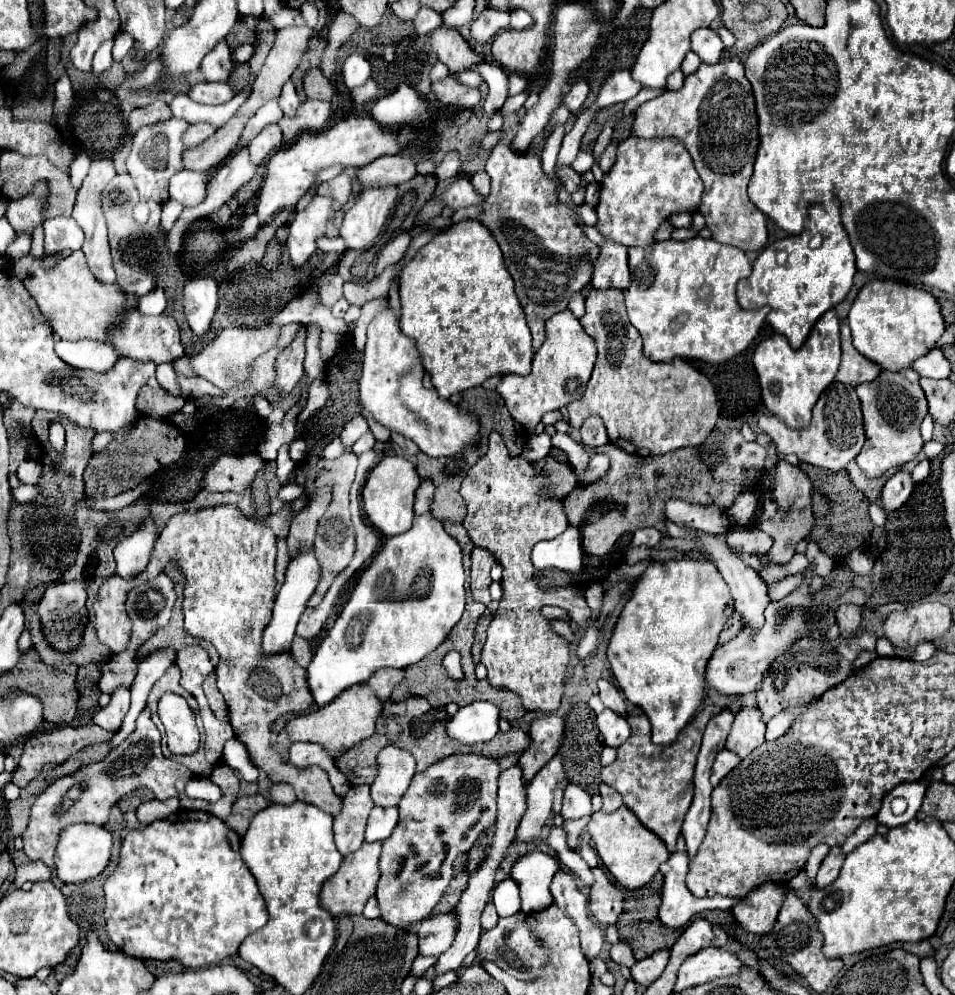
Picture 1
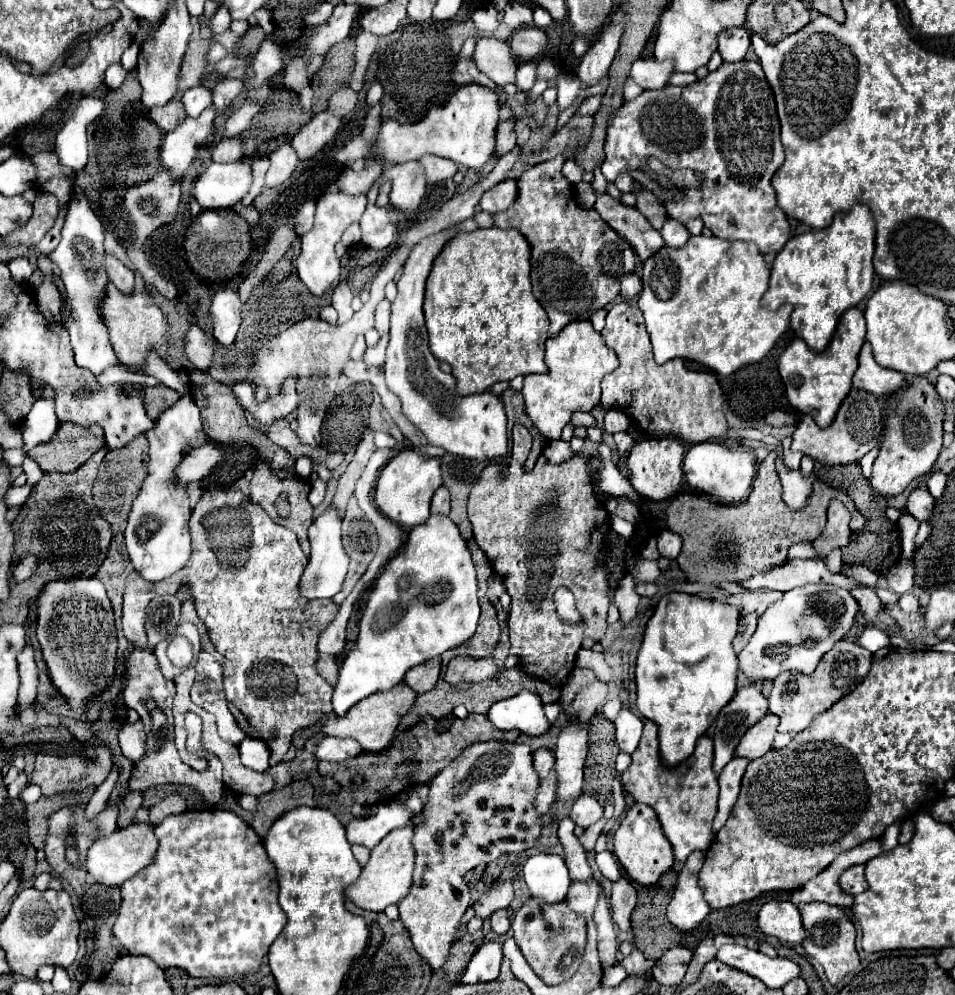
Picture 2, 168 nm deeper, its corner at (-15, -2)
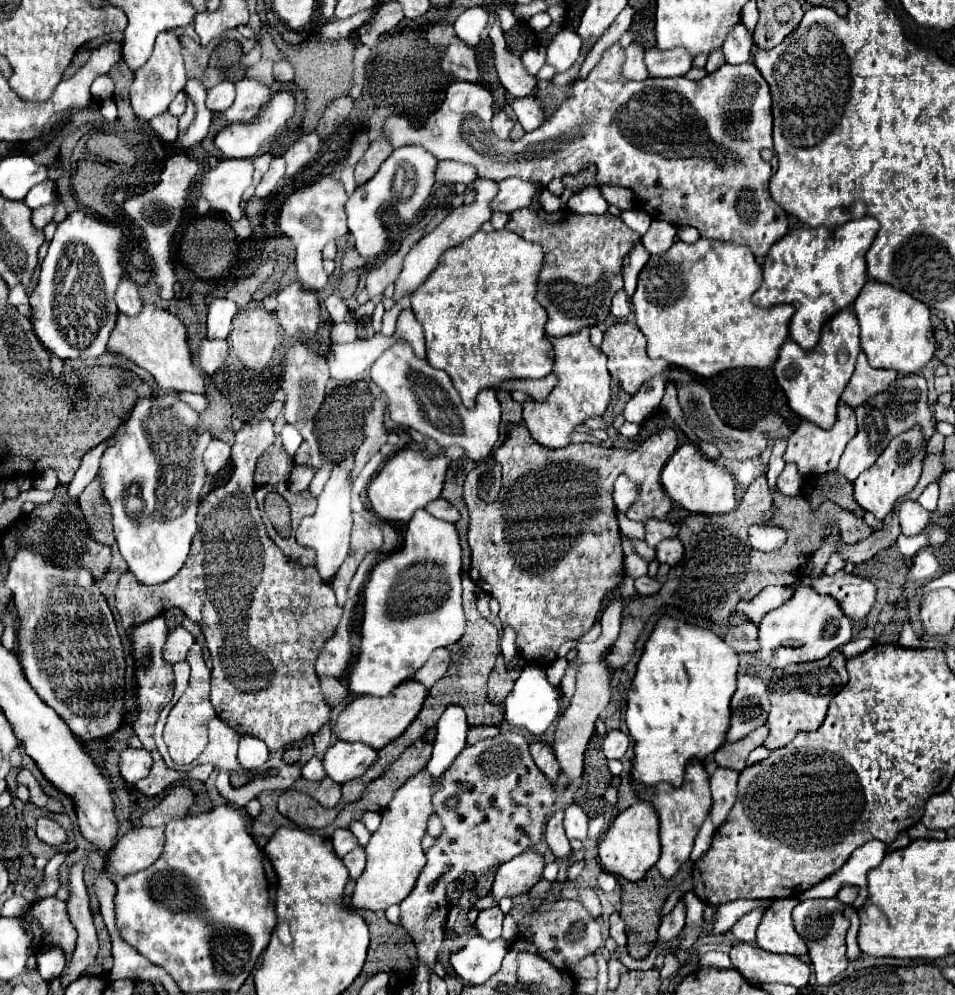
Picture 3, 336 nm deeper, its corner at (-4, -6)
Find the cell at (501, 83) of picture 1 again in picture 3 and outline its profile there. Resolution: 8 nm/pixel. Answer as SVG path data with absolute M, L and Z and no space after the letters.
M539 46L539 48L527 50L527 52L521 56L521 60L523 60L525 68L527 68L531 74L537 74L537 72L541 70L541 66L545 64L545 54L547 54L545 46Z

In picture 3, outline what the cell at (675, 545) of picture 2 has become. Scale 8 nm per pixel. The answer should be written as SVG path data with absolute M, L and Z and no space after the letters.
M679 538L663 540L655 550L657 550L657 560L661 564L669 564L669 566L675 566L683 556L683 544Z

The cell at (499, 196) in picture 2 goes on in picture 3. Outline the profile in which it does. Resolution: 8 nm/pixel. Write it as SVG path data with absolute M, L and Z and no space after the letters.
M509 178L499 184L497 200L493 200L493 210L499 212L515 212L521 208L527 208L535 196L539 196L545 190L541 182L527 182L521 178Z

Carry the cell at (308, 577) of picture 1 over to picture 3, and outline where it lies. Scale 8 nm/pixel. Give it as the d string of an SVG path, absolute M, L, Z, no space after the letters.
M335 466L329 482L325 484L321 496L317 498L317 512L311 516L305 516L299 522L299 528L295 532L299 544L309 546L317 552L317 572L325 582L329 582L335 576L345 556L349 554L349 536L353 526L349 504L351 504L351 472Z

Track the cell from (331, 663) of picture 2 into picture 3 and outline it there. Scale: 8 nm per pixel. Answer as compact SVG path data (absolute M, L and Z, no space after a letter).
M321 678L321 690L325 696L325 702L335 708L341 702L345 702L347 696L347 686L341 680L333 680L333 678Z

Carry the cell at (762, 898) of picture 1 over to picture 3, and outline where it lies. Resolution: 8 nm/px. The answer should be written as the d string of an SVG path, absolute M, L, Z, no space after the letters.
M797 898L773 900L773 904L763 914L763 920L757 928L755 942L759 948L775 954L793 954L803 956L809 952L805 940L795 932L791 910L797 904Z

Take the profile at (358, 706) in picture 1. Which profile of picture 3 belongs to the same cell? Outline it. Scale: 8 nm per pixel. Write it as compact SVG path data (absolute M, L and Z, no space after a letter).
M405 680L405 684L399 684L397 690L393 690L389 696L377 698L377 696L359 696L351 704L345 706L345 710L339 714L333 732L339 740L345 742L365 742L373 744L373 748L385 748L389 742L397 740L407 726L415 720L419 710L423 708L423 702L429 694L429 688L425 688L417 680Z

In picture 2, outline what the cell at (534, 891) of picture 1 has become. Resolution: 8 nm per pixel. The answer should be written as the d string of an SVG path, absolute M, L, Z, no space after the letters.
M534 854L524 864L524 880L534 898L556 904L568 896L568 868L558 854Z

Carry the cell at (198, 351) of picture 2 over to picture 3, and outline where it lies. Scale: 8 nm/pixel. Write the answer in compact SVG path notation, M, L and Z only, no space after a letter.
M203 340L199 348L199 366L207 374L215 374L223 368L229 354L227 340Z

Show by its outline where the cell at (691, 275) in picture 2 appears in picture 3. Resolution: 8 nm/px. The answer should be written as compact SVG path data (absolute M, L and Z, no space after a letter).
M699 238L695 244L677 240L665 254L651 256L639 274L637 292L631 300L637 328L647 338L649 358L663 358L671 366L687 368L699 376L713 376L729 368L767 368L777 360L781 344L789 338L789 320L795 312L791 304L759 308L751 302L753 292L761 286L763 272L749 248Z

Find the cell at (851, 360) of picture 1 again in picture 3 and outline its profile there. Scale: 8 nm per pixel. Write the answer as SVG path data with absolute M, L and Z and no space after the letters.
M861 352L857 358L855 372L841 396L841 402L855 408L855 406L863 404L867 398L871 398L879 392L885 392L885 388L889 388L889 384L895 378L897 378L897 372L893 372L893 370L881 370L881 368L869 366L865 354Z

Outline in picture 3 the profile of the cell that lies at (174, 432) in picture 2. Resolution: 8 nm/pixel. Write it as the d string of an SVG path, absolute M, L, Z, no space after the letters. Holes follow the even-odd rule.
M155 394L151 398L141 398L135 402L129 416L117 426L111 446L101 456L99 480L101 480L103 496L111 506L115 538L121 556L125 558L129 570L135 574L135 578L141 584L151 586L151 584L161 584L171 580L185 564L191 540L197 532L195 516L201 500L201 488L207 476L203 464L203 452L213 440L213 434L209 430L203 432L197 430L197 422L199 422L199 414L193 408L189 408L185 402L181 402L177 394ZM131 496L141 500L141 510L137 516L131 516L127 512L127 500Z

